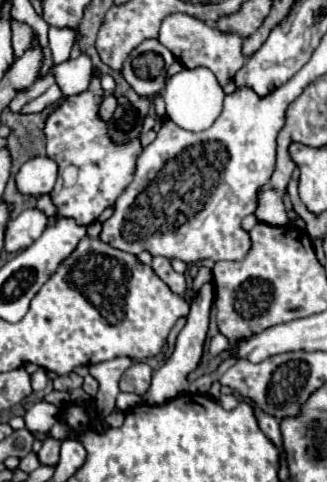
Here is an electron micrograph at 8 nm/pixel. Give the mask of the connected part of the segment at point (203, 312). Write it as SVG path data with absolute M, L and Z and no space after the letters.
M207 281L199 293L195 295L193 303L191 303L191 313L187 315L187 323L185 327L181 329L179 337L177 337L177 345L175 345L175 351L171 355L171 359L159 369L153 373L153 381L151 381L151 387L147 389L147 393L143 395L143 401L145 403L151 403L151 405L157 405L157 403L165 403L165 401L171 401L183 393L189 391L189 383L187 383L187 375L199 365L201 361L201 353L203 353L203 343L205 343L205 337L207 337L207 325L209 325L209 311L211 311L211 305L213 305L213 283Z

